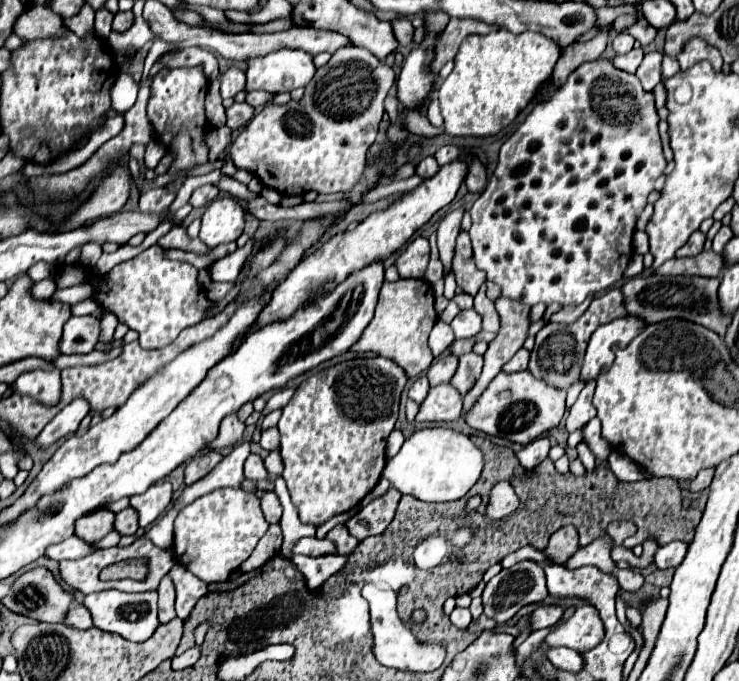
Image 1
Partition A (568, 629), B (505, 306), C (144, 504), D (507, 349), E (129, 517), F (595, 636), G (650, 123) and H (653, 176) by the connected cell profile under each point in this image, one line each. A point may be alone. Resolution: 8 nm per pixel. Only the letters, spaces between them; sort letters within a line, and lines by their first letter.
A F
B D
C
E
G H

